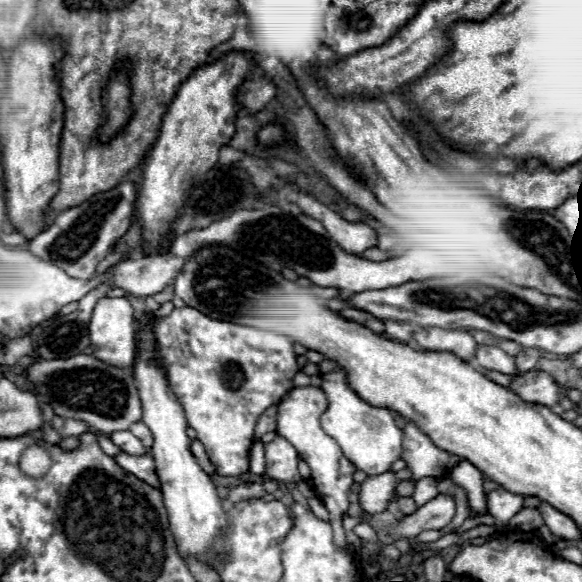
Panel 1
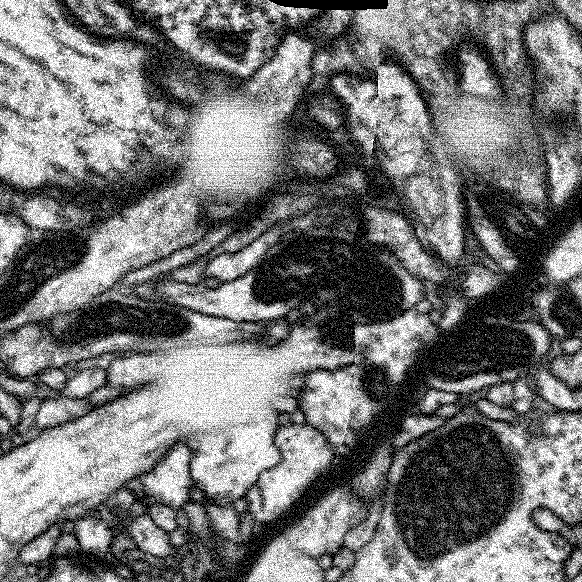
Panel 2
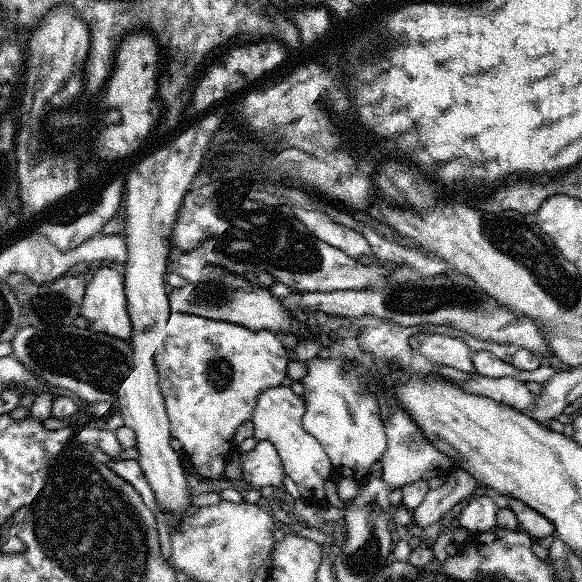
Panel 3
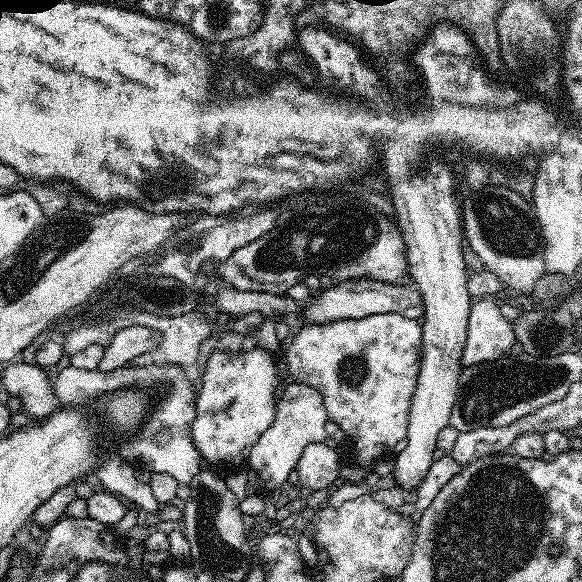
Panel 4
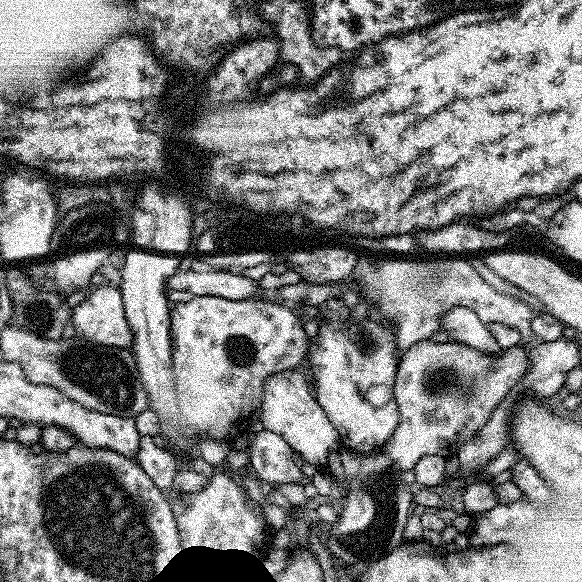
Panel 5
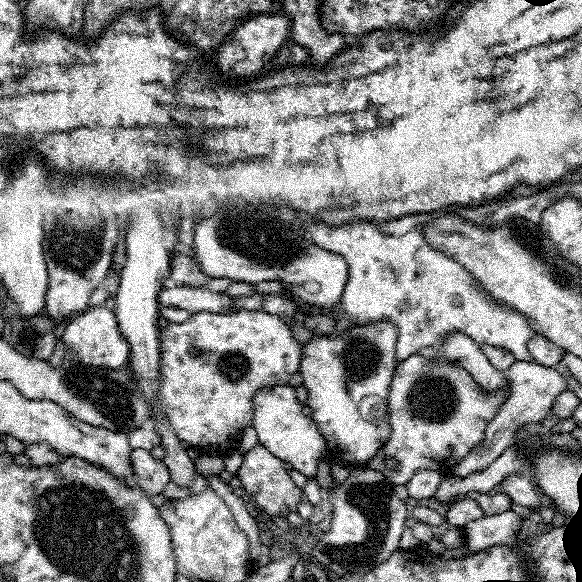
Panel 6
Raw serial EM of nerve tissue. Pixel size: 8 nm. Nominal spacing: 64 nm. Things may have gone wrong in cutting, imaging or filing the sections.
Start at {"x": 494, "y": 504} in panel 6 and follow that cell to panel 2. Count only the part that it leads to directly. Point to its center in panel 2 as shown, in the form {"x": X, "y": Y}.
{"x": 68, "y": 544}

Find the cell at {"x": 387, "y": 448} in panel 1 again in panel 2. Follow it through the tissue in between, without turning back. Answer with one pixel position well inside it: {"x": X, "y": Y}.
{"x": 222, "y": 476}

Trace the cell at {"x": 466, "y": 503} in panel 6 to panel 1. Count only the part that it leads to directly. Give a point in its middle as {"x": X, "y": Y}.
{"x": 501, "y": 505}

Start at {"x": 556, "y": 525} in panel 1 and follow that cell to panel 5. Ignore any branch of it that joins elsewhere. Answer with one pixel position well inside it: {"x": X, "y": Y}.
{"x": 525, "y": 477}

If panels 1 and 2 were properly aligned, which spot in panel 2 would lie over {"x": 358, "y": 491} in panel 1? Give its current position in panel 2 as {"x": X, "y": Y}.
{"x": 235, "y": 523}

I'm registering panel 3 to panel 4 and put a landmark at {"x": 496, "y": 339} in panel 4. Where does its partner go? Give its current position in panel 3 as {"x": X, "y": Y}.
{"x": 95, "y": 311}

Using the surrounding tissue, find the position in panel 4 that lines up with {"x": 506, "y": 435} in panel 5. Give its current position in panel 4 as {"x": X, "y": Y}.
{"x": 85, "y": 453}

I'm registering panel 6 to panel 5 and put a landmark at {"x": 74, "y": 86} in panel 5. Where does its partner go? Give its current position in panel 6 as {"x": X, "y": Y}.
{"x": 81, "y": 68}

